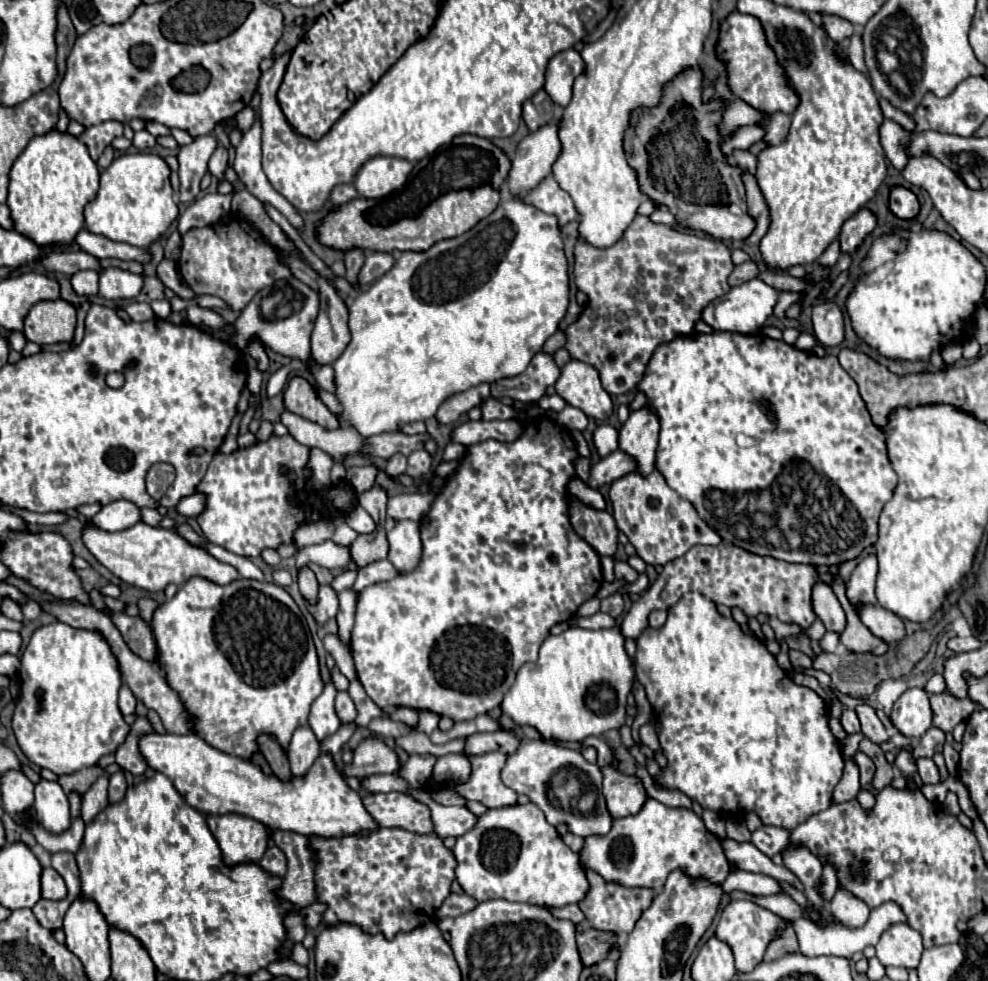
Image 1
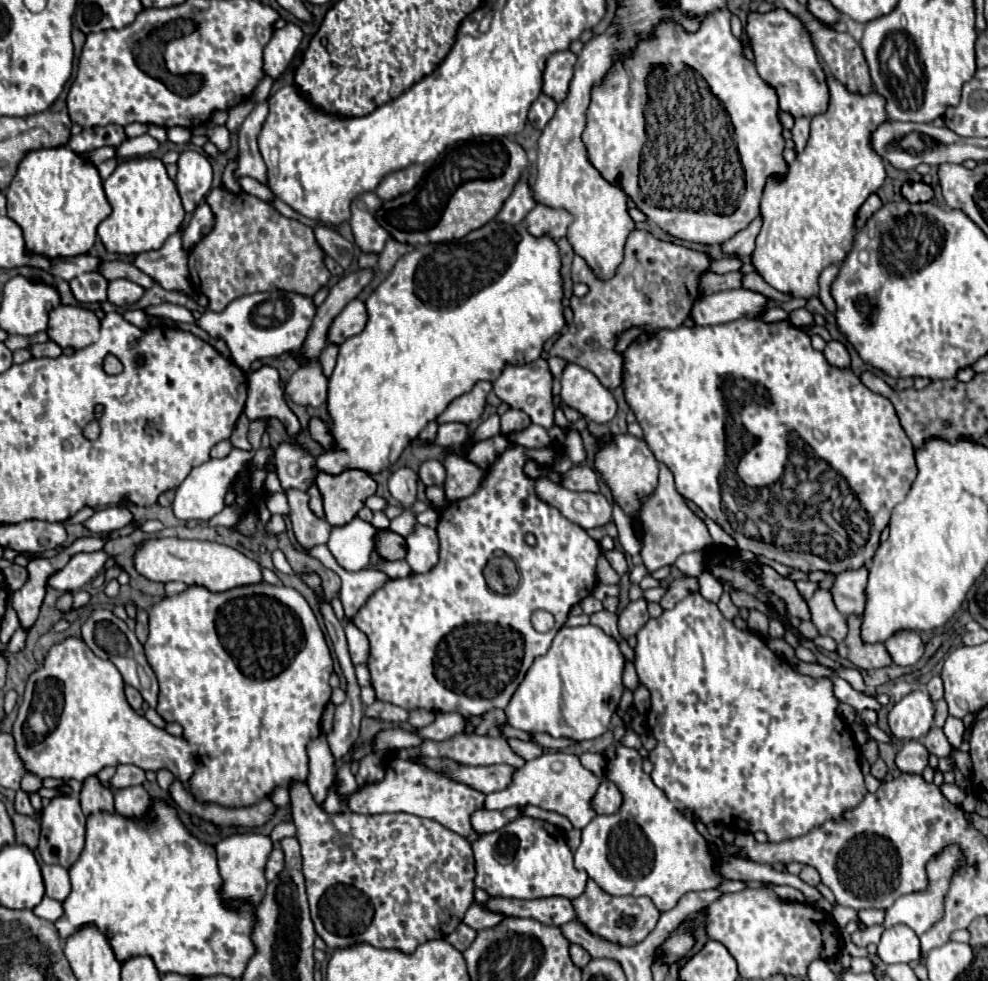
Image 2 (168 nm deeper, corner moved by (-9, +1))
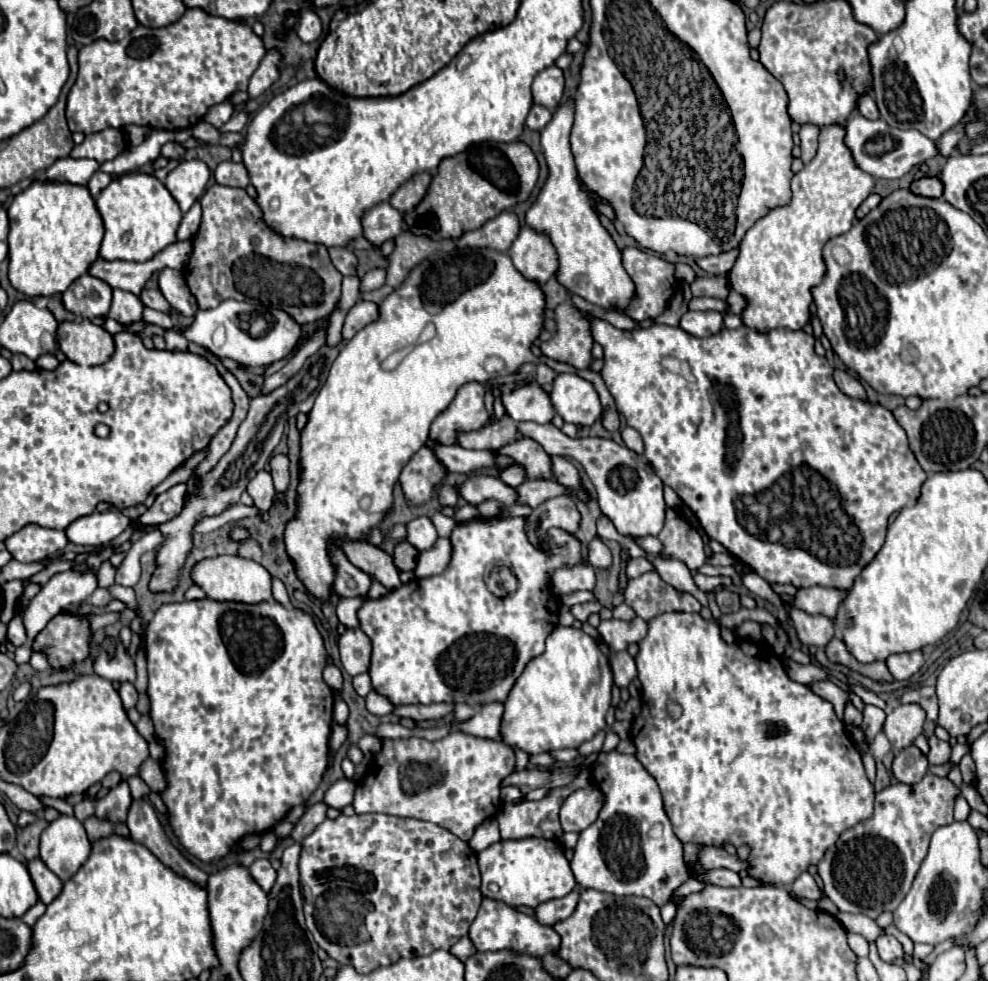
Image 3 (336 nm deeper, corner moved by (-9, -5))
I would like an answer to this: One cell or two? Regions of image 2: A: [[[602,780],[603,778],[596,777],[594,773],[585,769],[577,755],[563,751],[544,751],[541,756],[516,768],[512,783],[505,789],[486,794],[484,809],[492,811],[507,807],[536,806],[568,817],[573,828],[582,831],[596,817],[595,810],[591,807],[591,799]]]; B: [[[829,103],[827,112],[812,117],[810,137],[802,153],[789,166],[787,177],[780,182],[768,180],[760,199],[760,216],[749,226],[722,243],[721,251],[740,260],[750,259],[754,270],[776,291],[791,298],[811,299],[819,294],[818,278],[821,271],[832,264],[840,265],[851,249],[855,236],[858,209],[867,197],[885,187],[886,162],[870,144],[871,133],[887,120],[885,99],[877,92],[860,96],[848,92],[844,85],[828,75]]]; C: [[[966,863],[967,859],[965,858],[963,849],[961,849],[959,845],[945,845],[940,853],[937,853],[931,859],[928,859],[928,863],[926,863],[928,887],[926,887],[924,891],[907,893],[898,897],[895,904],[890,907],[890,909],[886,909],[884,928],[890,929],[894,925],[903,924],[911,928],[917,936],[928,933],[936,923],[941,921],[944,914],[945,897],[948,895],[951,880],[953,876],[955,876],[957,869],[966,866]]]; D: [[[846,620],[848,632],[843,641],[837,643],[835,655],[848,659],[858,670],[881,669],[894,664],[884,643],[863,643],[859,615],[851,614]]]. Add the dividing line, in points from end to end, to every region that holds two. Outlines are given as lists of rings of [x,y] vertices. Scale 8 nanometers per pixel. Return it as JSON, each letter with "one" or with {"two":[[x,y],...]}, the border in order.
{"A":"one","B":{"two":[[760,215],[760,228],[754,238],[754,249],[749,258]]},"C":"one","D":"one"}

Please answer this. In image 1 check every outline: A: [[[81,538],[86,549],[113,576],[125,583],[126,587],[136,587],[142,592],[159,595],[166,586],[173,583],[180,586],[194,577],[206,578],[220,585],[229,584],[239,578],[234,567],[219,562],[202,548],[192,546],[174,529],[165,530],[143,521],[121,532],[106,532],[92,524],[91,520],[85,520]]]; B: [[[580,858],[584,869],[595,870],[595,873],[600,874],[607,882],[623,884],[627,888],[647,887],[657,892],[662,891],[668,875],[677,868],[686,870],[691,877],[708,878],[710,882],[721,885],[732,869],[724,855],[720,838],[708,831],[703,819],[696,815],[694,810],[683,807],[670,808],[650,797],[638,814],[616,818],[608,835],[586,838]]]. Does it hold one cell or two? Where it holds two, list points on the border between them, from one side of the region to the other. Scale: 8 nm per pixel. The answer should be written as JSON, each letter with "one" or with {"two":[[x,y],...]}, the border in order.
{"A":"one","B":"one"}

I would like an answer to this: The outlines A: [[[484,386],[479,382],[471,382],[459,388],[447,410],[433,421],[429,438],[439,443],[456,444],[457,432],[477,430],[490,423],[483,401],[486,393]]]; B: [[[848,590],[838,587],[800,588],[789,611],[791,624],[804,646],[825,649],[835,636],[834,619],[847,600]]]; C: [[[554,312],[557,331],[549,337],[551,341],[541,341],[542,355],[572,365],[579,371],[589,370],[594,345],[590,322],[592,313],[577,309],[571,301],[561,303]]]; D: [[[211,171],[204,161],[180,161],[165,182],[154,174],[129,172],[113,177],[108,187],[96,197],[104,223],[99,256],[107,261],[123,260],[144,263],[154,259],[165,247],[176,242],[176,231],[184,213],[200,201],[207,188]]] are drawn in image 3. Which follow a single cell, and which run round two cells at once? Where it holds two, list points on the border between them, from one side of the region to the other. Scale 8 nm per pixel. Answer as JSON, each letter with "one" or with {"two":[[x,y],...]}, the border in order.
{"A":"one","B":{"two":[[792,607],[802,608],[811,614],[822,614],[833,620]]},"C":"one","D":{"two":[[164,182],[164,186],[174,198],[183,214]]}}

